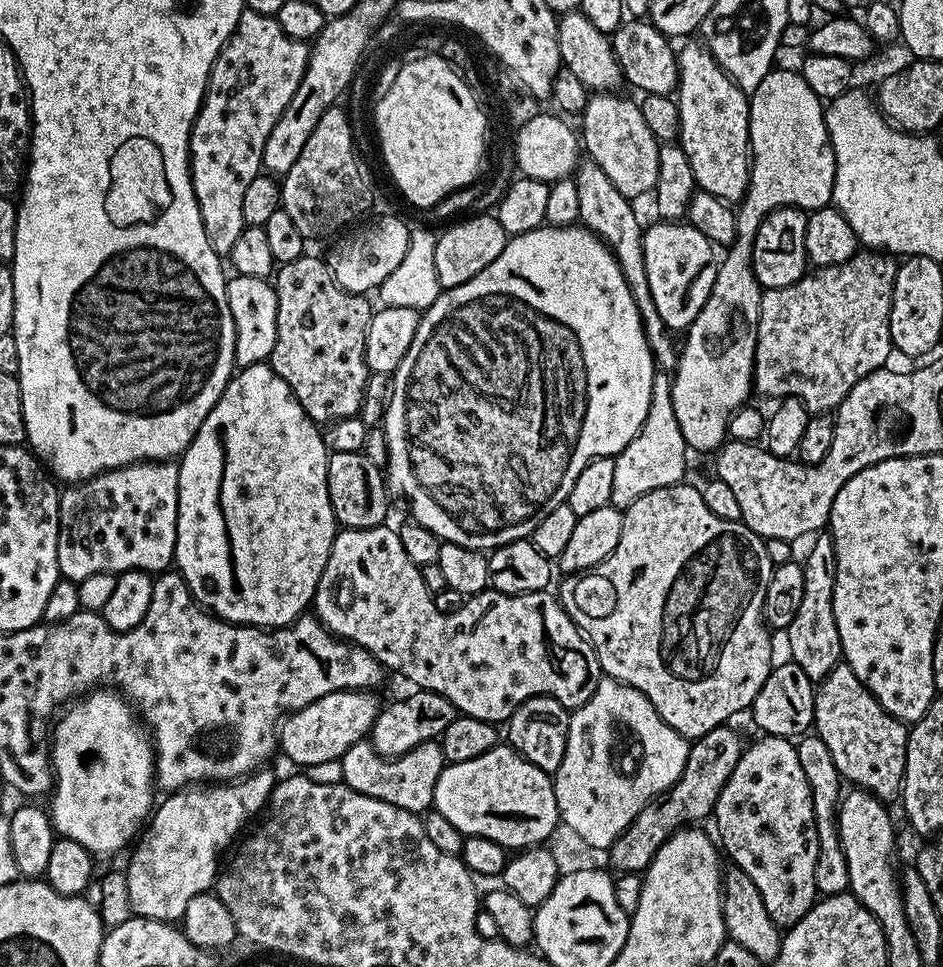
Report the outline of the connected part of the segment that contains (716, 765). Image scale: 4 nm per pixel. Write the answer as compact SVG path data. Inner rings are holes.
M721 726L710 730L704 736L691 741L686 758L686 766L680 779L668 789L663 798L646 805L630 822L630 826L618 837L612 847L607 849L608 860L617 869L617 873L643 873L650 866L658 850L675 832L682 828L699 825L713 815L718 794L722 794L722 786L730 778L734 766L738 766L738 758L742 758L746 740L743 740L732 726Z

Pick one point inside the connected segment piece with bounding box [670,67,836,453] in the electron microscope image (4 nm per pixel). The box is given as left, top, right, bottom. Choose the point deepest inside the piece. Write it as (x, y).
(793, 166)

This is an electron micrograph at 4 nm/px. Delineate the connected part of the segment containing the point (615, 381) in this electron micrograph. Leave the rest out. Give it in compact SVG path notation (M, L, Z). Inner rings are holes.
M541 226L513 236L486 270L462 282L462 286L443 289L440 297L429 308L423 309L414 342L410 342L406 358L402 358L395 372L391 373L391 389L383 405L387 487L397 488L400 492L409 488L413 504L411 519L441 537L445 544L491 550L515 540L527 540L554 506L567 501L570 486L574 486L578 474L586 470L590 461L599 456L615 458L640 433L650 410L652 379L657 375L658 369L652 361L652 351L646 342L634 294L626 284L614 254L593 232L583 226ZM584 380L588 383L588 405L584 405Z

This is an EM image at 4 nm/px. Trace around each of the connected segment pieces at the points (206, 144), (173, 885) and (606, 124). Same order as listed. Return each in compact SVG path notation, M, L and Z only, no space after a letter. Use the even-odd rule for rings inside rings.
M246 10L238 18L238 26L234 26L210 70L204 101L190 134L188 158L198 210L202 214L202 226L210 246L221 258L231 257L234 242L238 242L238 234L242 234L246 226L242 218L242 197L246 195L246 186L261 175L266 138L270 138L274 122L278 122L286 106L290 106L290 98L294 98L294 90L298 90L306 74L309 49L305 41L292 40L290 34L278 26L275 16L263 16Z
M264 766L238 780L208 782L165 795L165 800L155 805L139 837L140 845L138 840L131 849L132 857L124 876L129 909L146 918L179 921L190 898L209 891L215 885L218 875L216 859L220 851L245 831L244 823L251 816L259 817L265 811L268 796L277 782L278 776Z
M614 92L593 93L580 115L580 138L585 153L600 165L618 192L631 199L642 192L653 191L658 180L660 142L643 121L639 103Z

